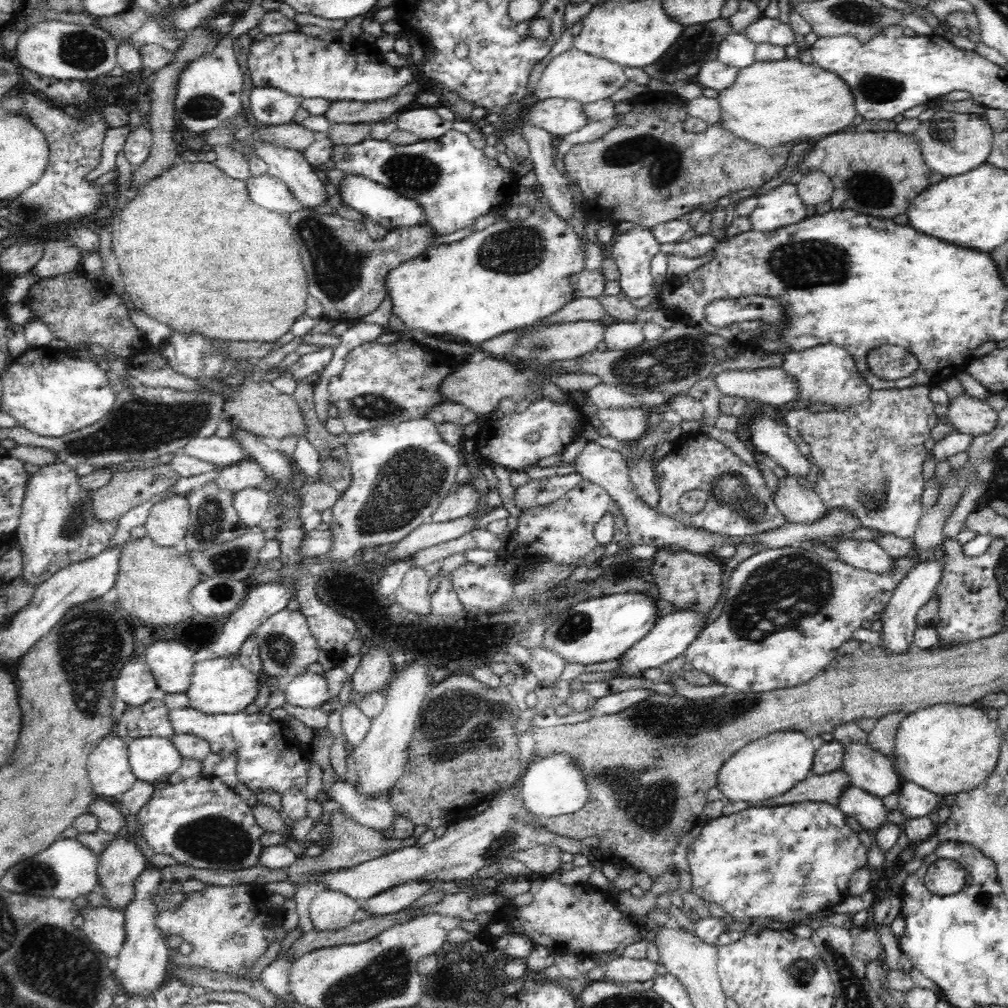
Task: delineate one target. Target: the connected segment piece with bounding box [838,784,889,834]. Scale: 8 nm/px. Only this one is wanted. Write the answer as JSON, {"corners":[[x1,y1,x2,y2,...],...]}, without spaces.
{"corners":[[852,784,844,787,842,794,839,795,838,808,848,817,854,817,862,830,872,831,875,834,886,822,889,814,882,798]]}

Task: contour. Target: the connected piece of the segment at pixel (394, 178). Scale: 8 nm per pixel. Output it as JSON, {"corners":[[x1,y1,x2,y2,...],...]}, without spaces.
{"corners":[[455,129,436,140,419,140,406,146,372,138,352,146,334,145,331,159,342,172,356,172,417,202,422,208,421,222,439,235,462,230,488,211,510,204,520,179,516,172,510,174,502,170,497,159,490,159,483,150,476,150,467,134]]}

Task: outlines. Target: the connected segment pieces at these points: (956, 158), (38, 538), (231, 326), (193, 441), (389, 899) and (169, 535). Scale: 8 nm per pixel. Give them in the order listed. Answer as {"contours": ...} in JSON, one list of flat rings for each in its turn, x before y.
{"contours":[[[928,104,928,109,918,114,918,121,921,123,914,130,913,137,930,170,940,172,944,177,953,177,986,163,991,151,993,128,980,115,949,112]],[[56,462,50,466,42,466,37,473,29,476,30,482,26,488,24,502,22,503,19,525,14,534,19,548,22,549,22,580,23,584,36,586,54,576,59,570,75,562,82,562,106,550,110,540,116,534,118,519,115,521,102,521,92,513,92,489,80,485,80,478,76,467,64,462]],[[182,161,168,167,160,176,154,177,132,194,133,198,130,198,124,208,115,211,114,218,108,220,108,229,111,232,111,248,119,263,123,281,126,282,125,292,128,292,134,309,182,333,194,333,216,341,258,343,274,343,290,332,292,326,298,322,302,314,305,314,306,298,309,296,307,274,302,268,299,246,293,237,289,220,286,215,266,210,252,201,247,196,246,181,230,178,214,162]],[[217,435,208,438,190,438,183,454,210,462,217,468,234,465,247,458,244,449,232,437,221,438]],[[418,881,404,882,404,884,399,884,394,888,390,888,390,890,382,891,380,894,377,894,376,896,368,898,368,900,359,901,360,908,365,909,372,915,376,914,383,915,402,911,407,906,410,906,412,902,416,902,418,898,422,898,424,894,428,894,430,892,430,888,432,885,436,884,431,884,431,882,418,882]],[[176,494,153,504,144,528,158,546,175,546,186,536,188,524,188,499,185,494]]]}

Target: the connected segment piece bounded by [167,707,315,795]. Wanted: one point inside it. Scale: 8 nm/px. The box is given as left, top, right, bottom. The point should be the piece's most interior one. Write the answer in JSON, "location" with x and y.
{"location":[269,757]}

